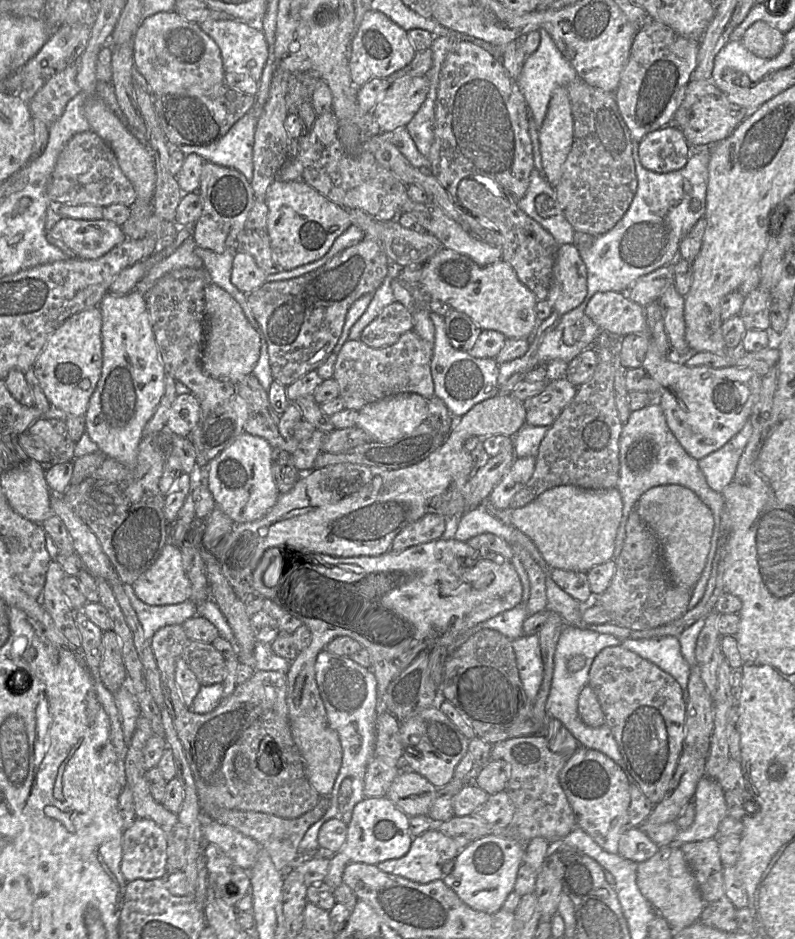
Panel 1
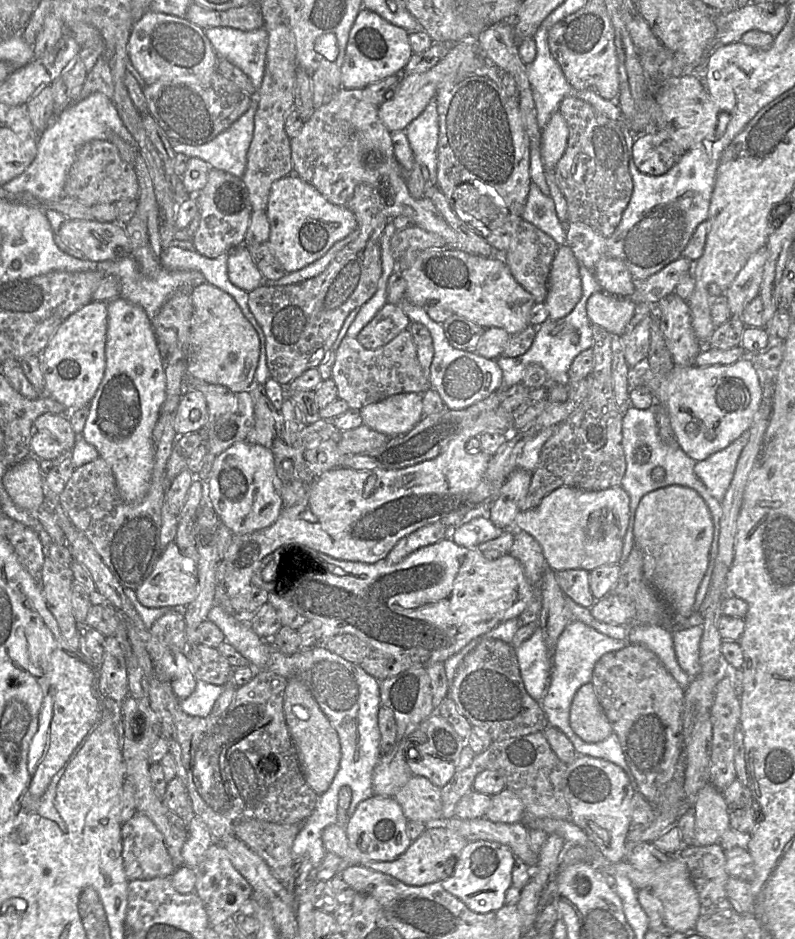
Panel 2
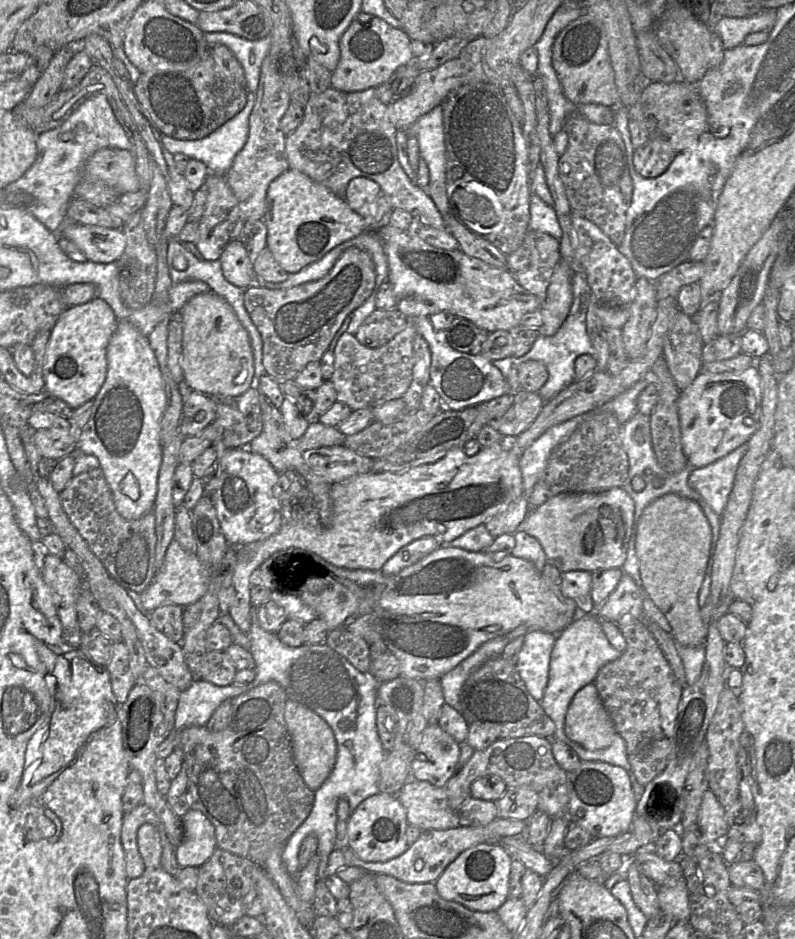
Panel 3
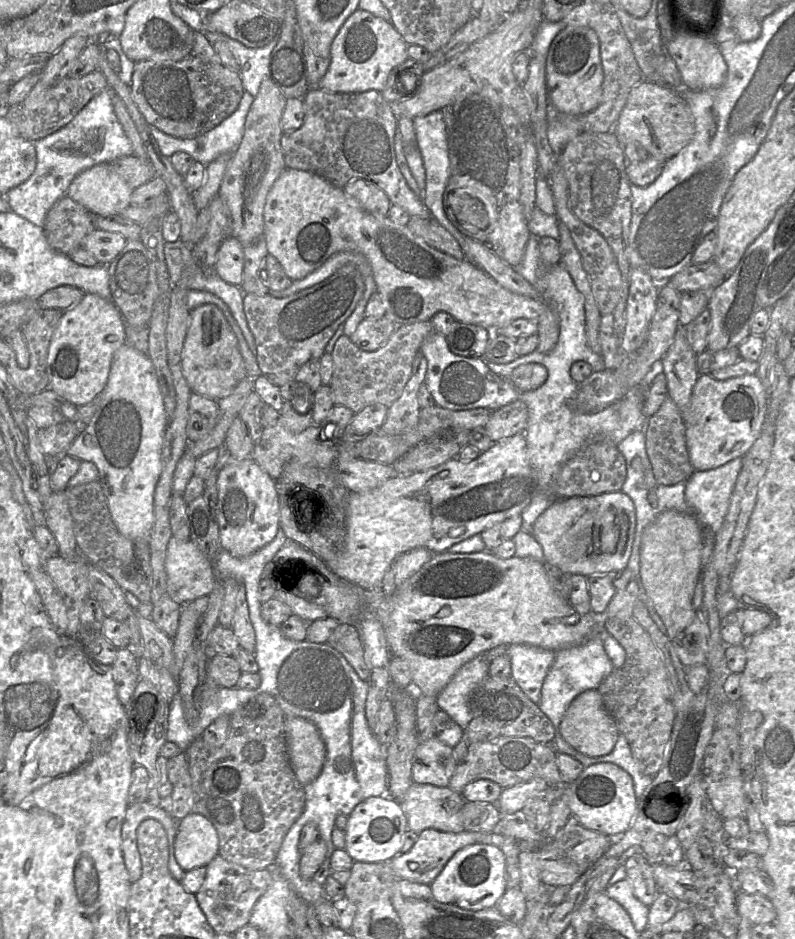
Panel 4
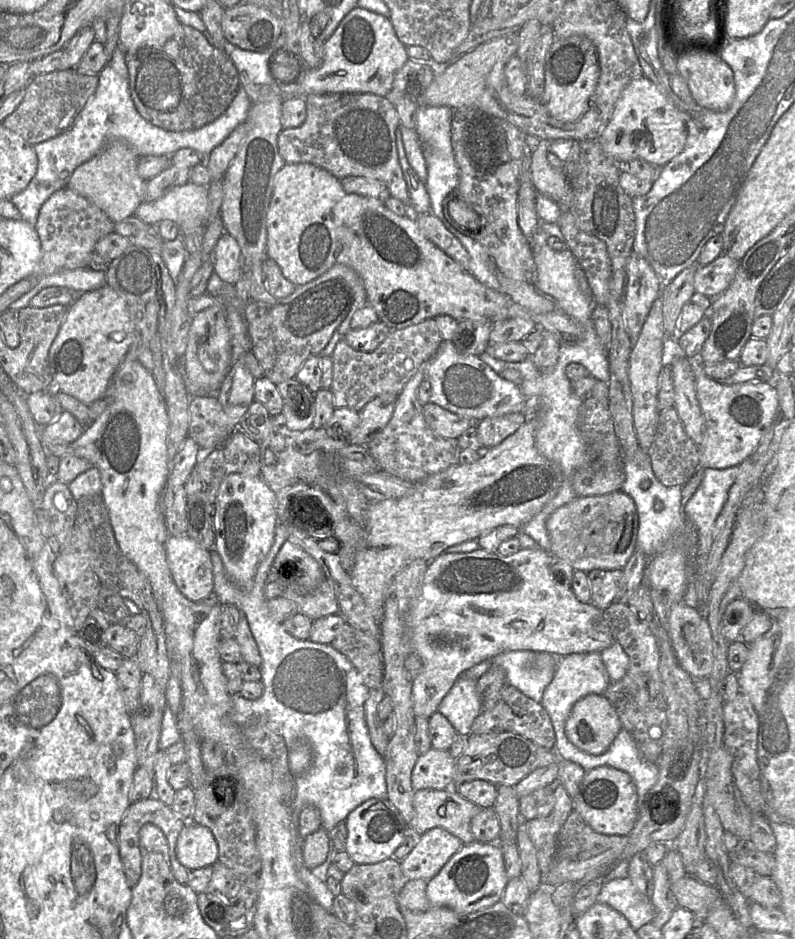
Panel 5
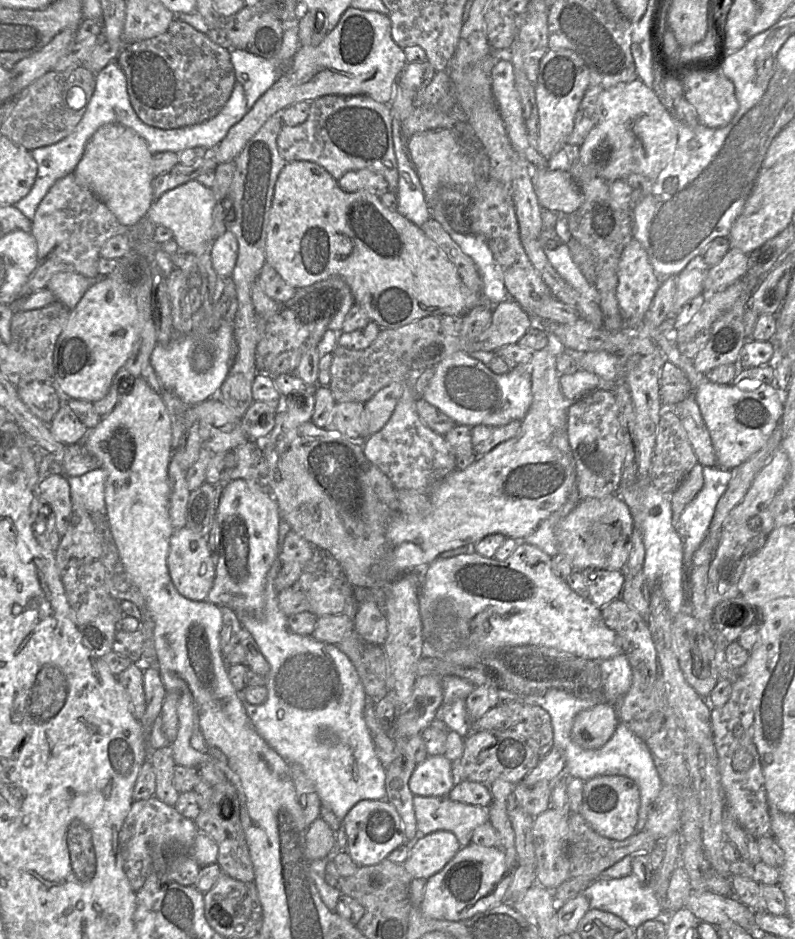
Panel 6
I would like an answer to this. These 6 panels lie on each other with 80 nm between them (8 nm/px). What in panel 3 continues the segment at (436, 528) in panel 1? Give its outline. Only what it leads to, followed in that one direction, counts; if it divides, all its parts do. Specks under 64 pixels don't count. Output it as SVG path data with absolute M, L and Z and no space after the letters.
M424 536L413 540L399 549L382 567L385 575L396 575L404 568L407 568L440 546L434 536Z

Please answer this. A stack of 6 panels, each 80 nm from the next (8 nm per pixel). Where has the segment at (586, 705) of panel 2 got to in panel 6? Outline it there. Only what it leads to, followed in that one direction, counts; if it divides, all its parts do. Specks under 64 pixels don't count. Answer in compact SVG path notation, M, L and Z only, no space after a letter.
M606 701L600 702L577 714L572 739L584 749L600 749L614 735L619 722L615 706Z

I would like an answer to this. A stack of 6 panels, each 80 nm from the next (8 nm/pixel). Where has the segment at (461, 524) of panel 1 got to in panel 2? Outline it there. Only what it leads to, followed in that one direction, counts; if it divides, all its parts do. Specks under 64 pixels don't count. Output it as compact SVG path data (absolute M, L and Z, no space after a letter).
M477 517L456 528L452 541L468 549L477 549L478 545L498 538L504 529L497 527L489 517Z

